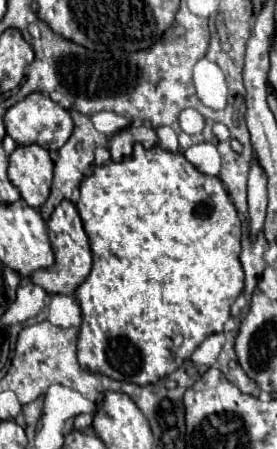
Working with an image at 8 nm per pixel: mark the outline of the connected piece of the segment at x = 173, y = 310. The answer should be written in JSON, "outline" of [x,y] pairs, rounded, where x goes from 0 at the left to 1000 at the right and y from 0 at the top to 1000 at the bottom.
{"outline":[[[491,318],[484,341],[448,350],[433,363],[397,359],[383,367],[339,372],[332,390],[310,394],[289,412],[289,443],[282,443],[274,461],[282,461],[289,488],[303,497],[303,514],[318,523],[332,572],[339,572],[318,621],[274,644],[274,666],[296,684],[296,724],[289,724],[289,746],[282,746],[282,804],[303,822],[318,822],[332,831],[390,835],[426,849],[462,849],[462,853],[491,853],[491,857],[563,853],[570,844],[628,831],[751,746],[801,737],[801,724],[830,706],[830,679],[859,666],[859,657],[881,644],[881,604],[874,604],[874,590],[859,577],[866,506],[874,506],[859,470],[845,465],[845,457],[787,394],[722,385],[657,341],[614,341],[570,323],[520,332],[505,318]]]}

